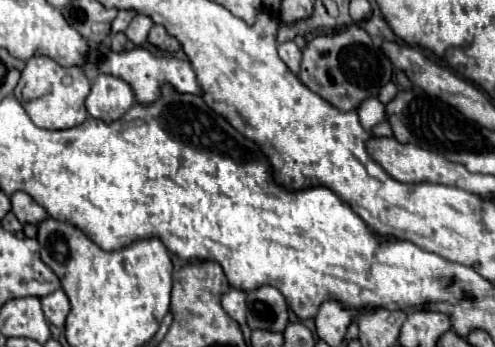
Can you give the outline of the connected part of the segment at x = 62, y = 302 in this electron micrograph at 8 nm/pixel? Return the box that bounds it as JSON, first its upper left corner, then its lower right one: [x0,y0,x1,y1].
[42,289,70,329]

